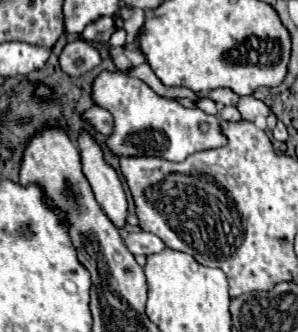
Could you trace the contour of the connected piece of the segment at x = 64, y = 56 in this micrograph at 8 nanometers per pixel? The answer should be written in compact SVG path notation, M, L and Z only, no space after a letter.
M84 40L70 42L60 54L60 68L70 76L82 76L100 64L100 54L96 48L88 46Z

